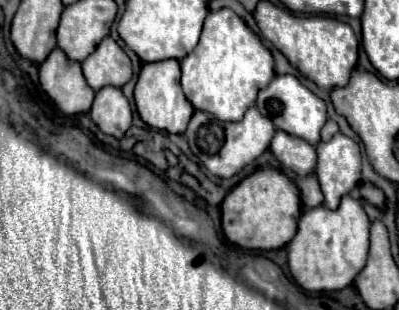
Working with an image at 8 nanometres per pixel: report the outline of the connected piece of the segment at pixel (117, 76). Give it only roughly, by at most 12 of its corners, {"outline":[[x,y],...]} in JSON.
{"outline":[[111,36],[83,60],[93,90],[121,88],[131,60]]}

